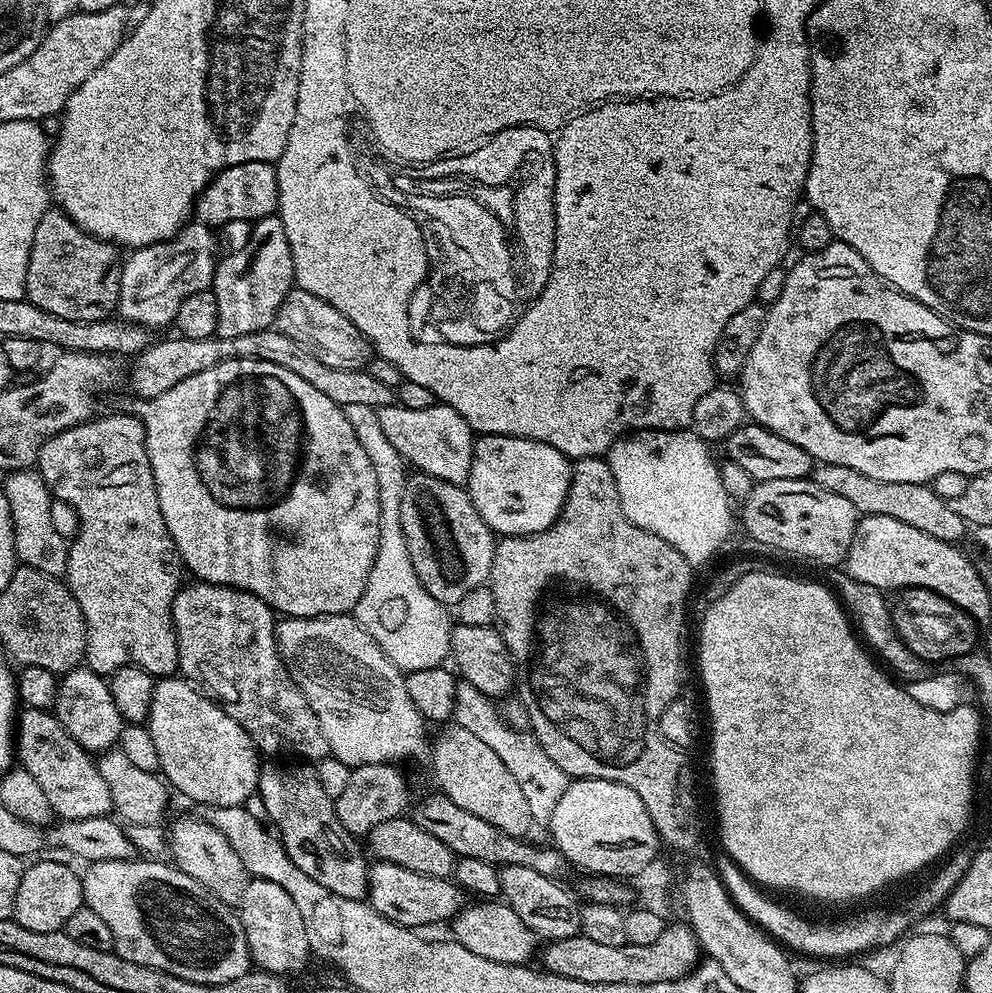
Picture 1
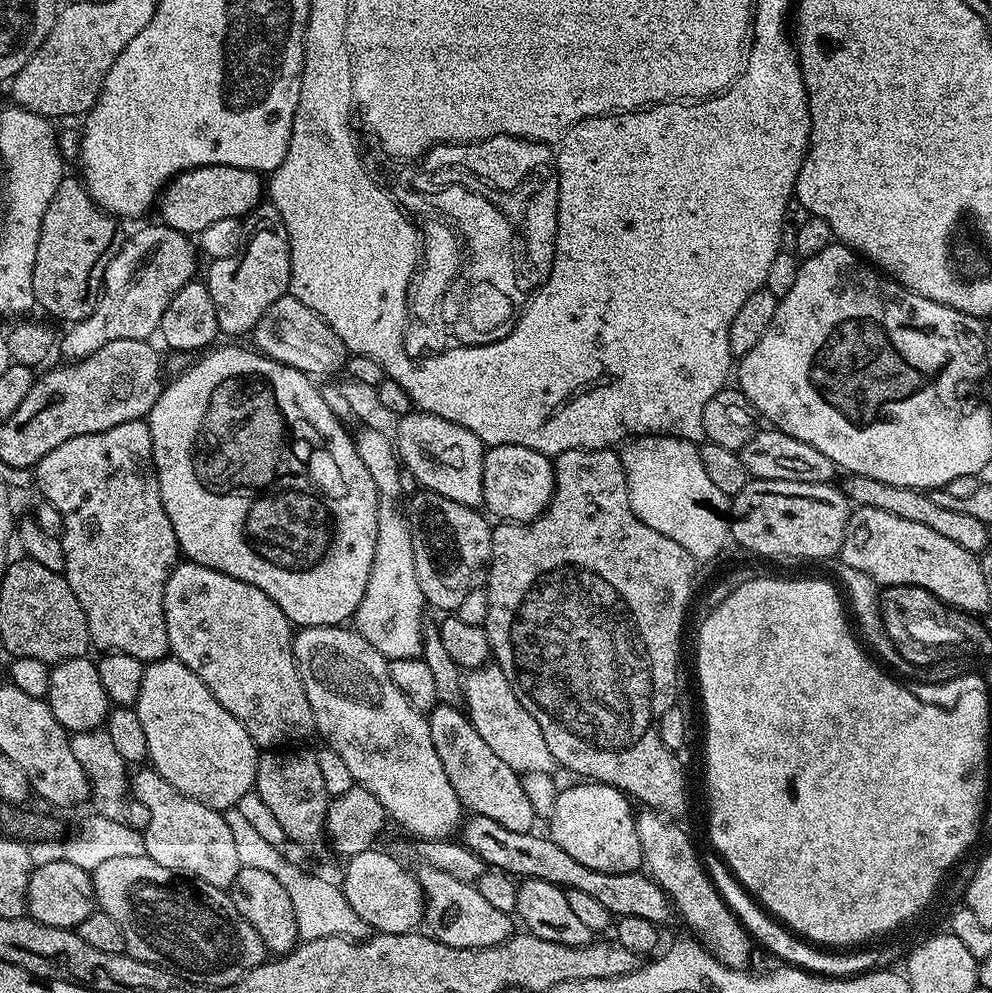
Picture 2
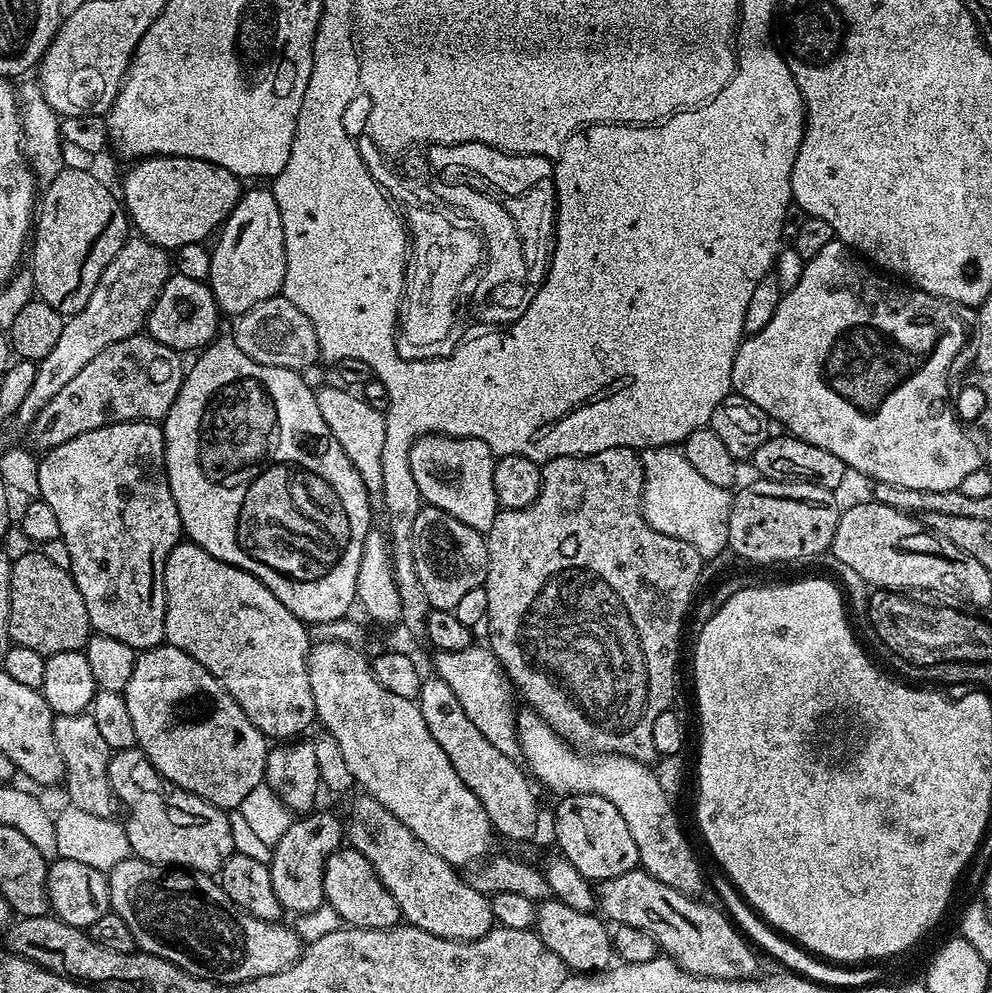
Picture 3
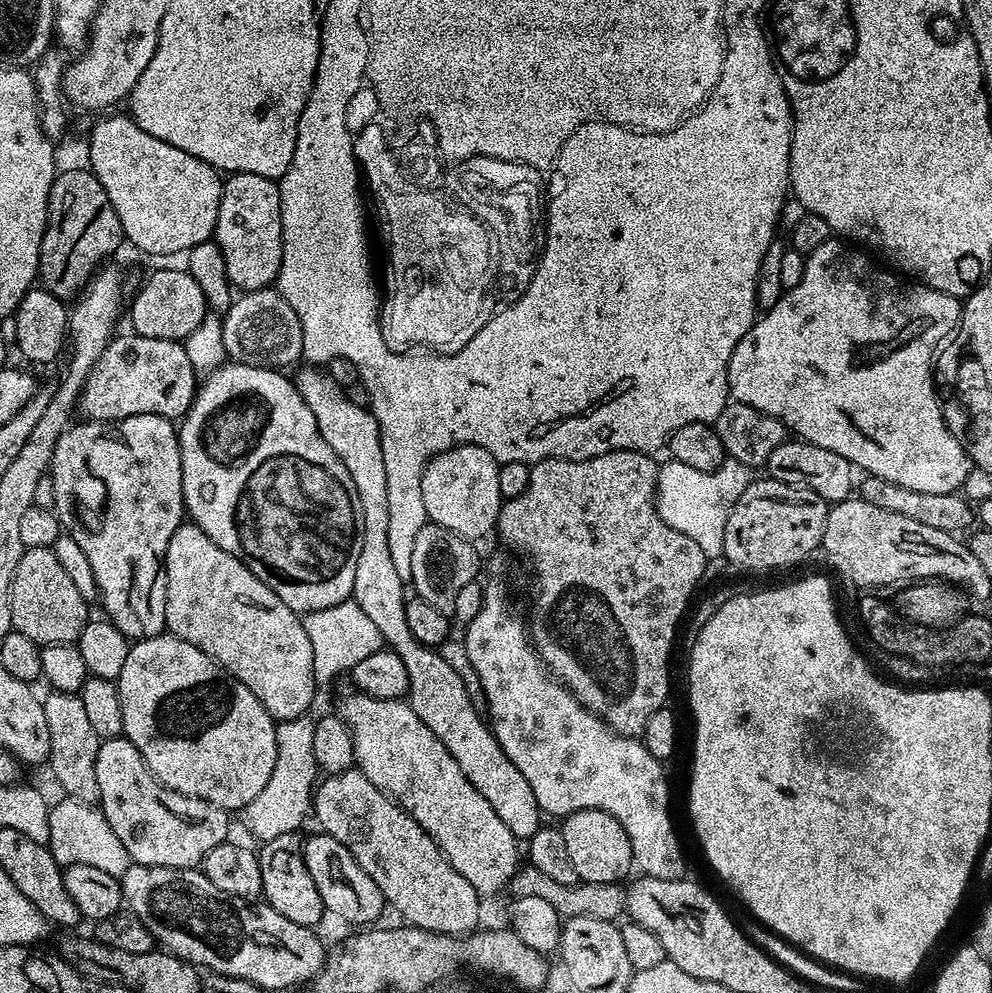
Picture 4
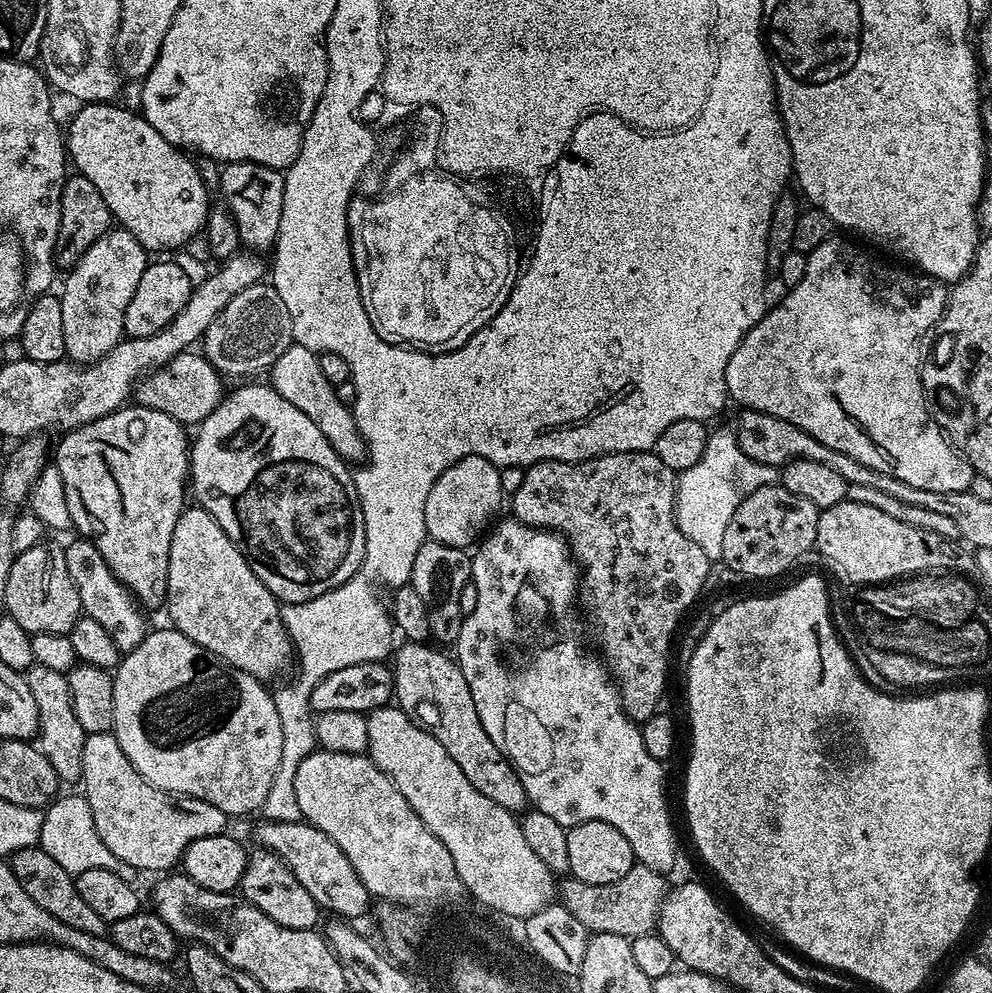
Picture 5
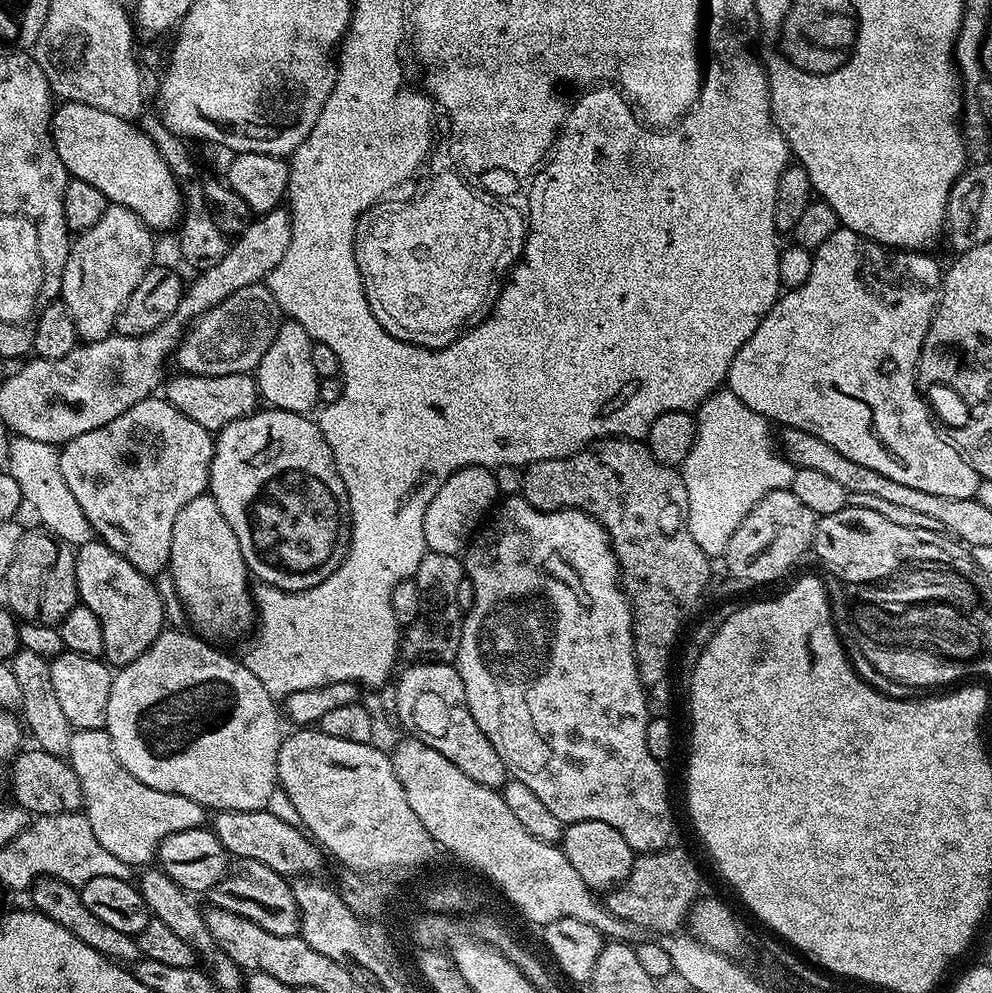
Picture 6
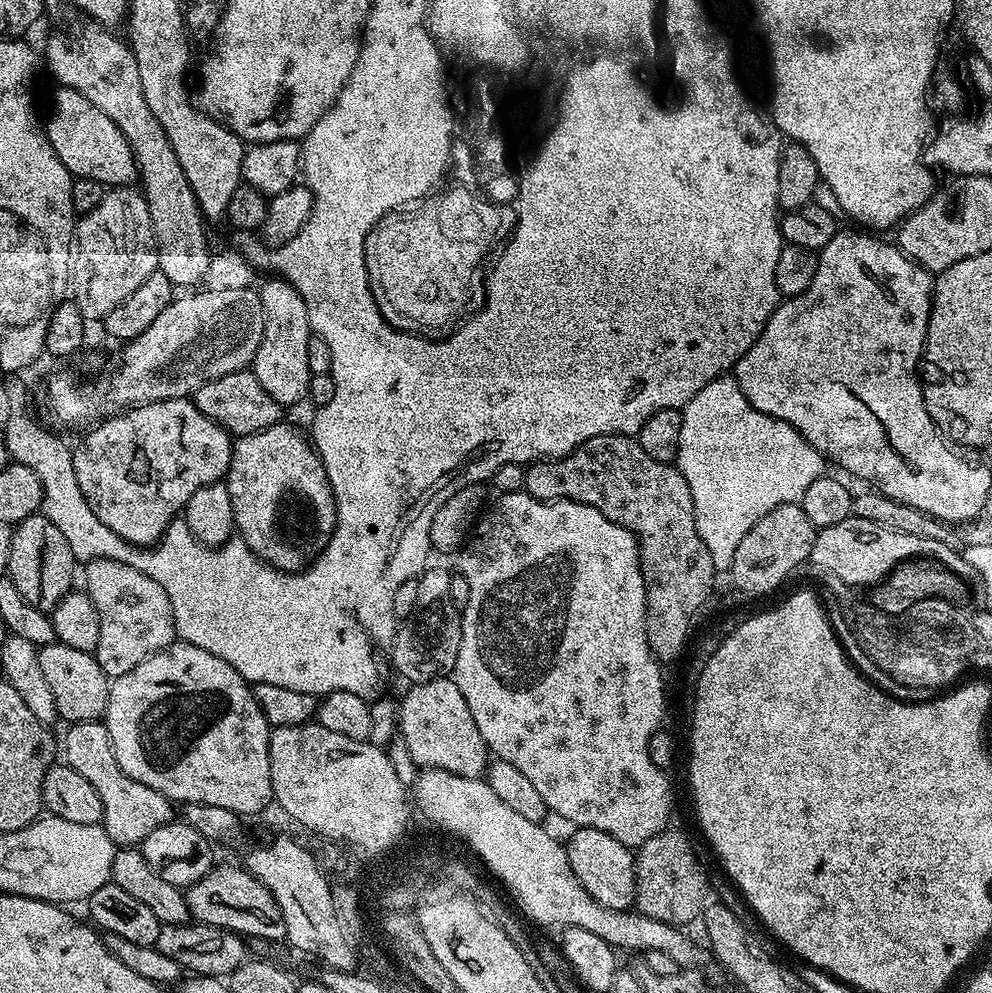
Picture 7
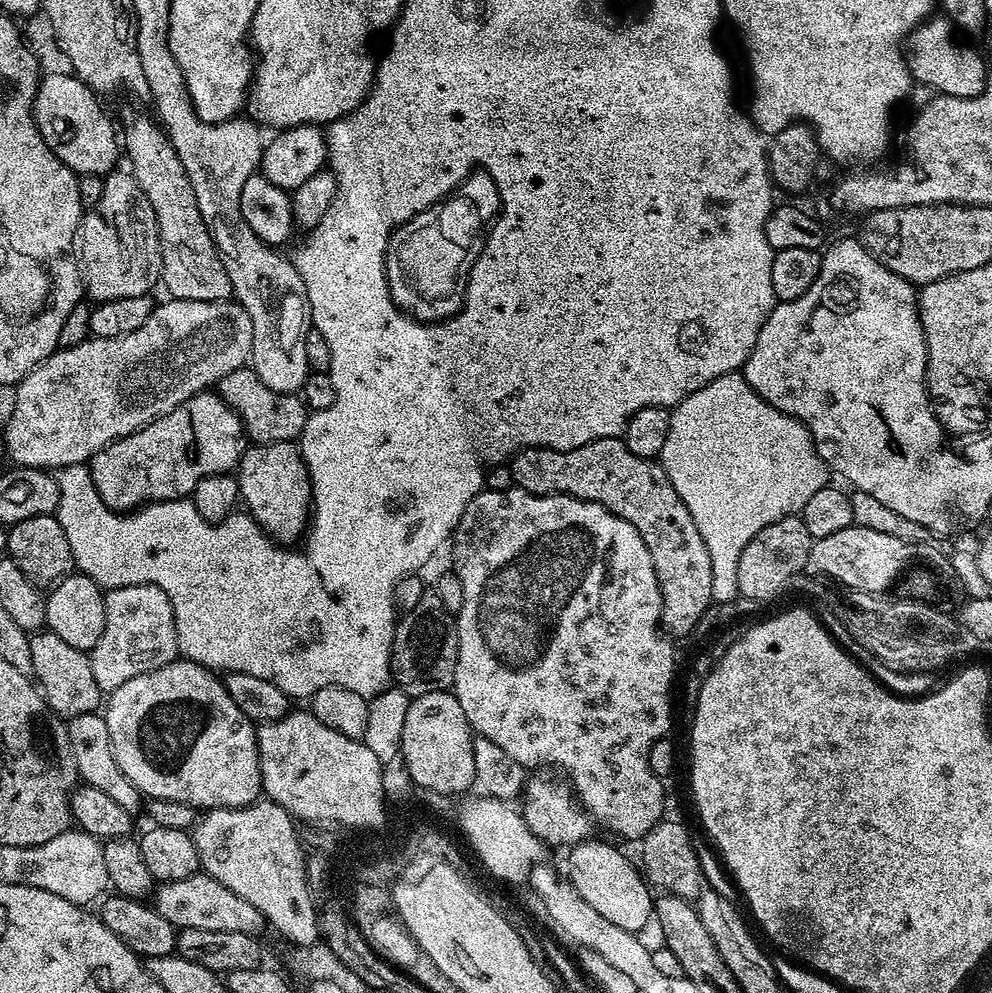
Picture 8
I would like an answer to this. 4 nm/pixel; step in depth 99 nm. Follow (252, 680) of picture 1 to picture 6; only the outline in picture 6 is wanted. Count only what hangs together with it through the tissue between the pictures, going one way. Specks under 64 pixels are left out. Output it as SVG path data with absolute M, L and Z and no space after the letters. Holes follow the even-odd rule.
M211 494L190 498L190 502L178 510L178 518L174 518L174 538L170 538L167 571L184 607L187 623L192 623L191 627L201 637L221 642L247 637L253 631L258 613L253 589L248 589L248 564L242 558L238 537L230 530L230 522L222 518L222 510L218 510L218 502Z

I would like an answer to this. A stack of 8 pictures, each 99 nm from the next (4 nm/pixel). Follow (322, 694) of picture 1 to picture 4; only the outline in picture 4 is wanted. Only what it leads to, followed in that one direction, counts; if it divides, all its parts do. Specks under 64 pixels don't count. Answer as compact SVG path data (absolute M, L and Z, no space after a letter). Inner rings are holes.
M353 691L351 695L341 702L338 712L352 732L355 767L412 815L414 822L439 846L450 866L481 897L503 893L522 864L522 848L510 826L466 782L458 762L450 758L450 750L434 738L434 730L414 714L411 704L403 699L374 698L364 692Z

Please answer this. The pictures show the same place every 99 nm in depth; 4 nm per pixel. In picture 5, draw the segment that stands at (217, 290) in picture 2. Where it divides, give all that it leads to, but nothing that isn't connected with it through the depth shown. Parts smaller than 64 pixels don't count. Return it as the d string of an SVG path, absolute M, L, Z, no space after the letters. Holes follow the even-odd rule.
M254 162L224 164L220 170L218 192L224 195L223 203L238 226L241 245L248 250L271 249L278 238L278 226L282 222L284 172Z

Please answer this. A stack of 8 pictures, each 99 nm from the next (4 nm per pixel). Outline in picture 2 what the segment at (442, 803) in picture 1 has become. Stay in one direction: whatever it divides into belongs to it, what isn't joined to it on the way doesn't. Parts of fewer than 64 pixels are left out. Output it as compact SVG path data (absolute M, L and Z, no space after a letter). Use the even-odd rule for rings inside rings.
M475 814L469 815L462 824L463 844L474 850L474 854L478 854L478 858L489 869L506 872L513 878L545 880L551 884L558 884L565 890L569 888L582 890L582 894L590 894L590 898L602 902L602 906L606 906L606 910L616 918L621 916L646 918L660 926L668 915L673 915L673 905L651 875L640 870L635 872L590 870L590 866L582 866L582 862L570 858L570 854L566 854L566 850L562 850L562 846L558 846L547 835L536 835L535 831L506 830L506 826L493 822L491 818L482 818Z

